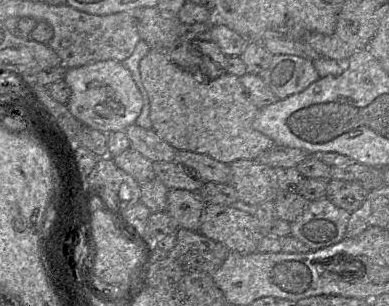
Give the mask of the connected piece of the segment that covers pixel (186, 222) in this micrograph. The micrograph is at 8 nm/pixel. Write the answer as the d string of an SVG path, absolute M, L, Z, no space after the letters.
M172 189L168 192L166 212L176 220L179 228L199 231L205 206L198 192L181 189Z

